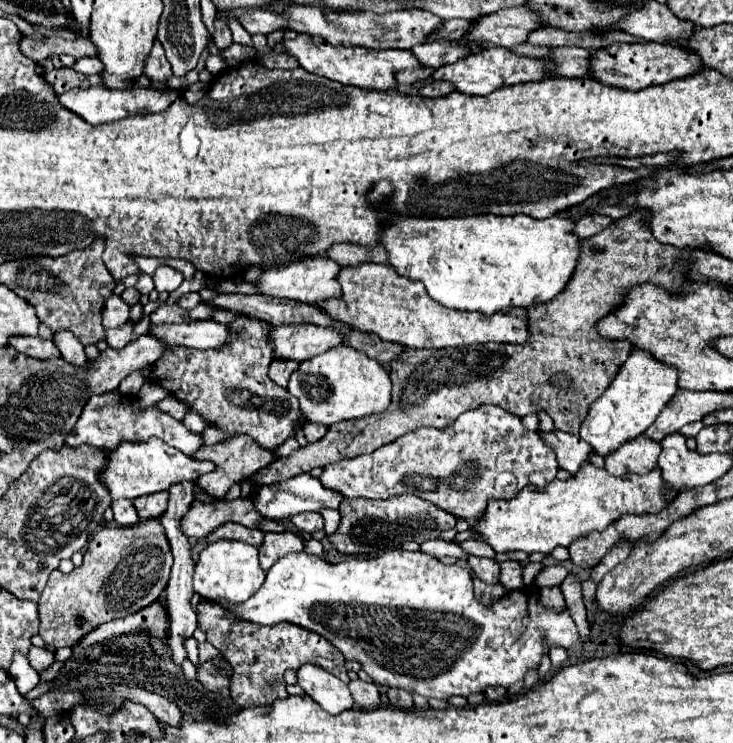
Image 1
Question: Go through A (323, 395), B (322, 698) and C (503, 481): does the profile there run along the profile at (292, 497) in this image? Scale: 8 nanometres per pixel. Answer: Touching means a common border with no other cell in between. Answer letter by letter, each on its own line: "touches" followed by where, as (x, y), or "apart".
A: apart
B: apart
C: touches (330, 488)

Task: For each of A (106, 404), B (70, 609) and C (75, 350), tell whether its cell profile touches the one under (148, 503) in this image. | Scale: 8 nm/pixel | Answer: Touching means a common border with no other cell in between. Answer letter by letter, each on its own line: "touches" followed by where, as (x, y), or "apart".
A: apart
B: touches (149, 518)
C: apart

